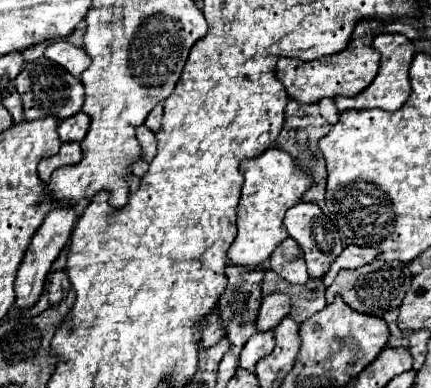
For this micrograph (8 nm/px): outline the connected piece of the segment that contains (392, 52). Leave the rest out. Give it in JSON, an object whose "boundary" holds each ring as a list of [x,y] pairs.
{"boundary":[[[382,33],[374,39],[372,47],[382,55],[380,57],[380,69],[374,81],[358,95],[354,97],[334,97],[334,103],[338,107],[338,113],[348,111],[348,109],[384,109],[384,111],[398,111],[408,95],[410,95],[410,79],[408,79],[408,69],[414,57],[414,45],[406,35],[400,33]]]}

